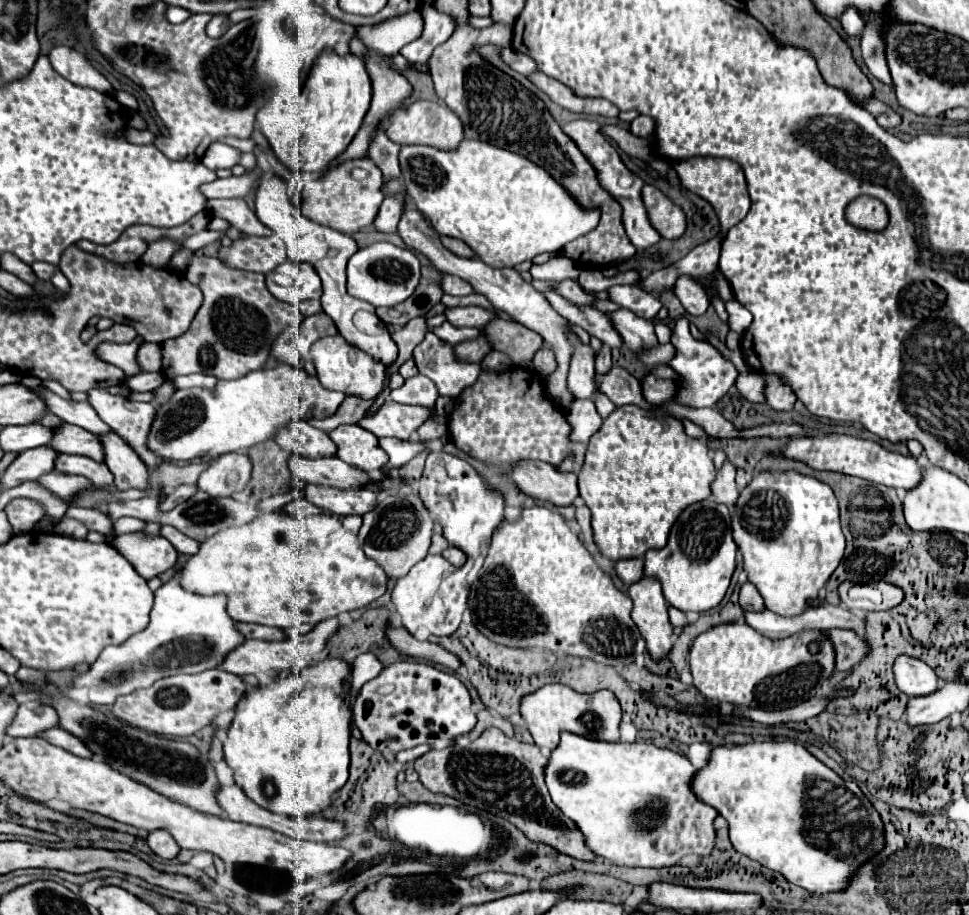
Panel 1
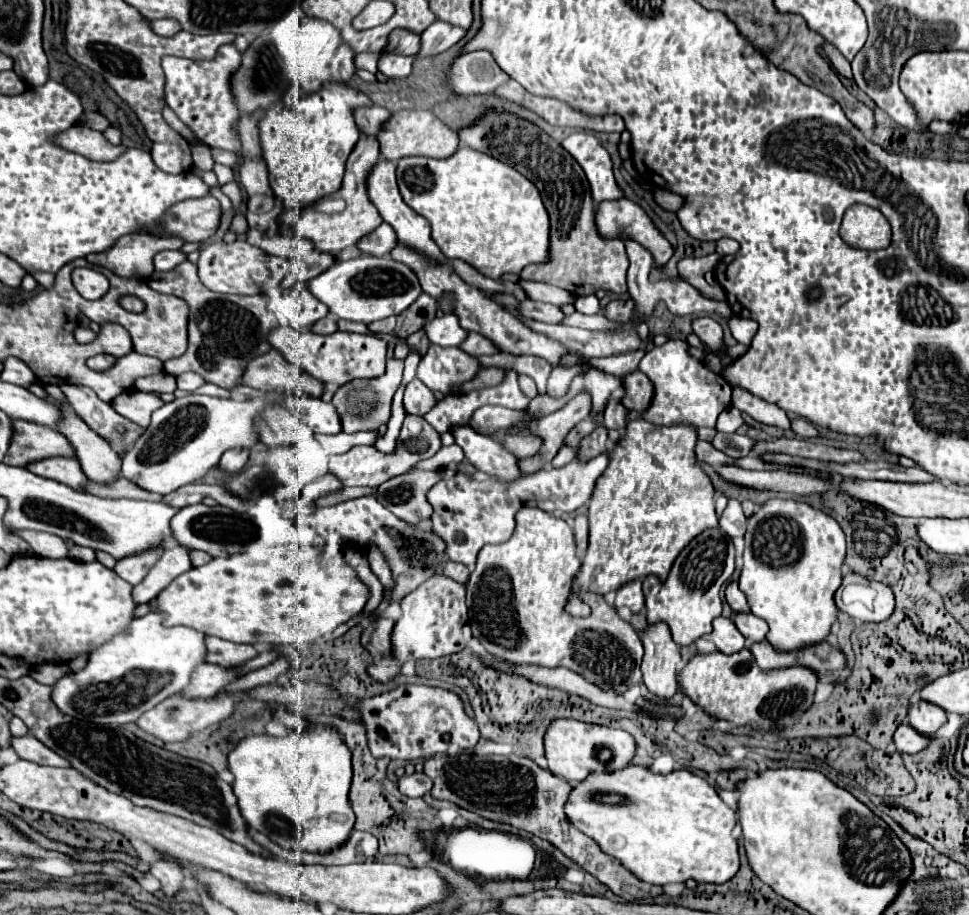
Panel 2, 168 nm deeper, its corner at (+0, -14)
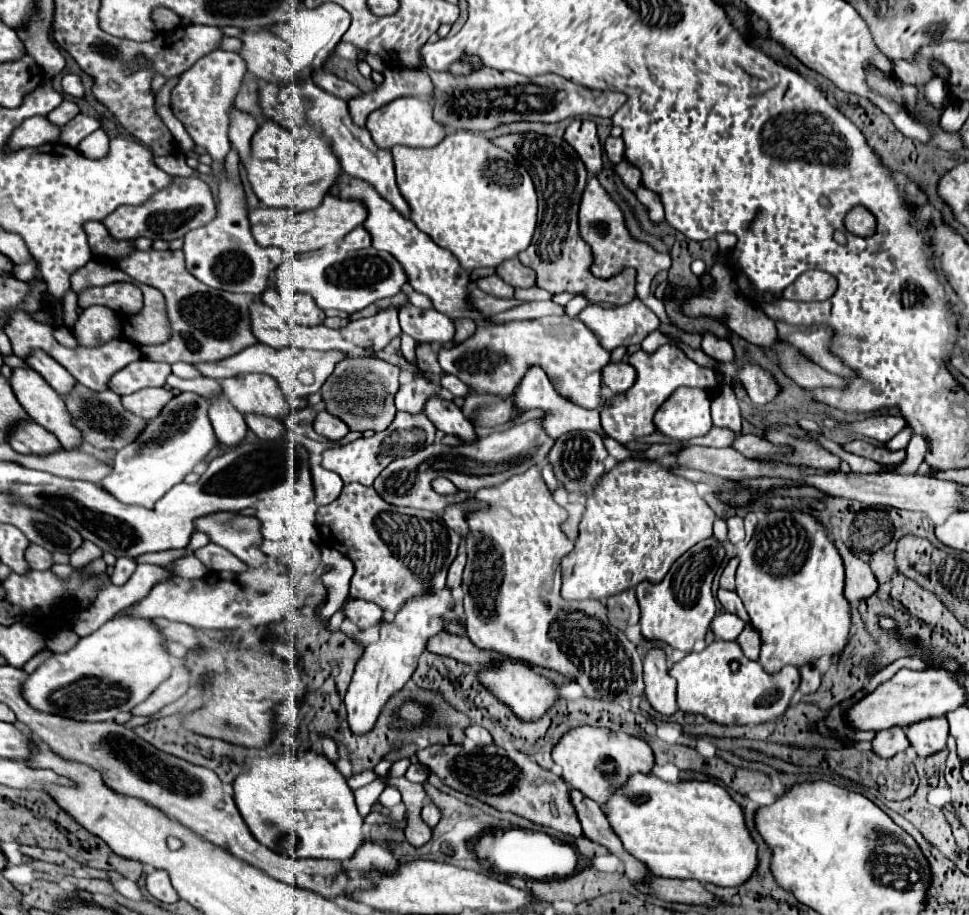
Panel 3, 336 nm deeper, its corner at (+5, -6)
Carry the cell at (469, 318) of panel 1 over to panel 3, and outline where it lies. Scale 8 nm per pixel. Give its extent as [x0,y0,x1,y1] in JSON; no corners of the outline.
[399,305,455,343]

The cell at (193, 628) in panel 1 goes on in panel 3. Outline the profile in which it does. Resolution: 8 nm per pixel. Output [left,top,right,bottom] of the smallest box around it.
[21,615,173,721]

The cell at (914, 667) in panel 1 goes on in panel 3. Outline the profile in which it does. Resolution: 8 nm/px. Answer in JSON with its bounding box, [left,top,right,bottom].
[905,717,949,757]

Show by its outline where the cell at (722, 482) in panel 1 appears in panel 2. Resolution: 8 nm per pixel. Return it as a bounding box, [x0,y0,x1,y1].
[720,499,746,537]

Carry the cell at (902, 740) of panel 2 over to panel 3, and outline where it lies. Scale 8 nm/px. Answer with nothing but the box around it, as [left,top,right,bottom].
[871,727,909,759]

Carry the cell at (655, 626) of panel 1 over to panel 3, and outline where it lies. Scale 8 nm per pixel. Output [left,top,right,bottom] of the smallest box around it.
[643,647,679,717]

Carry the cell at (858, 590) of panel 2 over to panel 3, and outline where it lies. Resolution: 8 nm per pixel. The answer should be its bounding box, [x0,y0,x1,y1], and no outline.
[835,541,877,601]

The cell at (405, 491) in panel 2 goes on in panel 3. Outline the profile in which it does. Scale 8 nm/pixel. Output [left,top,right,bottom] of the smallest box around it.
[375,419,553,513]

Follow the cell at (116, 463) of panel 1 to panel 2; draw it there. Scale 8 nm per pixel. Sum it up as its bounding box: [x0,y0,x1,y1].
[60,407,122,485]

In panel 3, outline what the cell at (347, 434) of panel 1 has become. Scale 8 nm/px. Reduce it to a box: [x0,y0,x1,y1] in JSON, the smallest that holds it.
[321,413,437,485]

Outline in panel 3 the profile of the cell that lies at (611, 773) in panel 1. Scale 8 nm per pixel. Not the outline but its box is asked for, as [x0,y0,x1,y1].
[605,775,759,887]

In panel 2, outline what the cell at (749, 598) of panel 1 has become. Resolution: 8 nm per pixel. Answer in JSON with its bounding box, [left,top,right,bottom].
[726,581,750,613]

